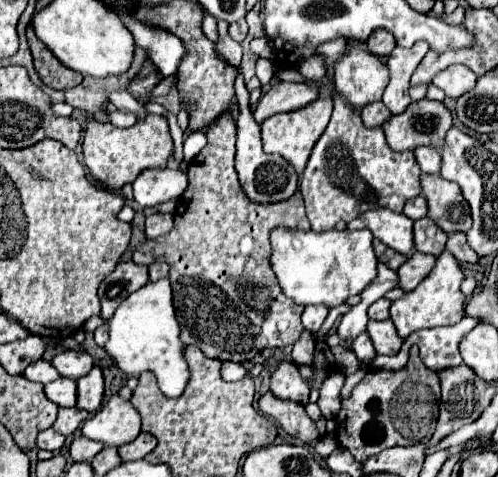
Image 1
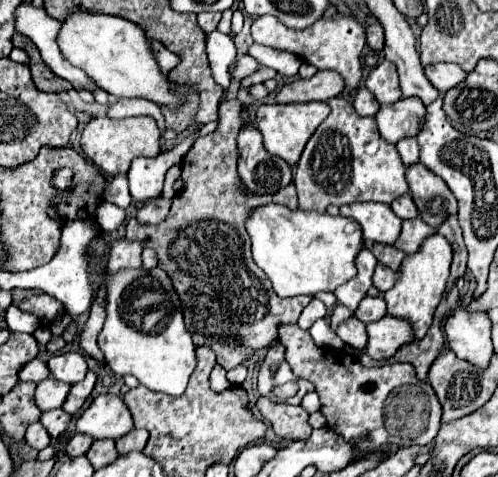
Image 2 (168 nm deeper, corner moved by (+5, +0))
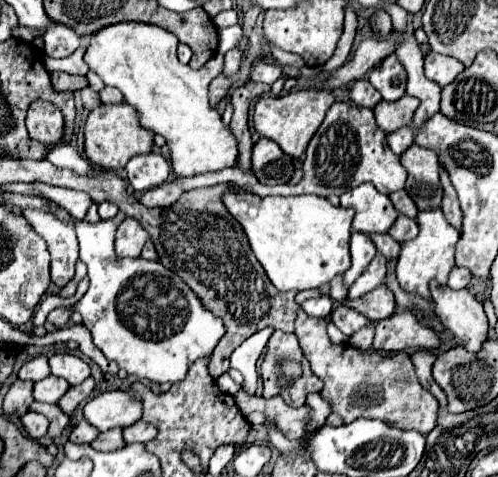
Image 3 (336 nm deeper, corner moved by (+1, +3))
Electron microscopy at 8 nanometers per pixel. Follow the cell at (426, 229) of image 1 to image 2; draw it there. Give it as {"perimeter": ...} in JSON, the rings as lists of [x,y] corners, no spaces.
{"perimeter":[[[413,218],[413,220],[403,220],[403,230],[399,240],[395,242],[395,248],[403,250],[407,256],[419,252],[423,240],[427,240],[429,236],[433,236],[437,230],[431,228],[429,224],[421,222],[421,218]]]}

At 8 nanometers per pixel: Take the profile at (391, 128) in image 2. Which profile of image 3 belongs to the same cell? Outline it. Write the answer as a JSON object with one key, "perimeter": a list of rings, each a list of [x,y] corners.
{"perimeter":[[[403,95],[401,99],[389,103],[389,101],[381,101],[375,105],[373,113],[375,113],[375,121],[377,125],[385,131],[391,133],[393,129],[401,129],[405,125],[411,123],[413,111],[419,107],[419,101],[415,97]]]}

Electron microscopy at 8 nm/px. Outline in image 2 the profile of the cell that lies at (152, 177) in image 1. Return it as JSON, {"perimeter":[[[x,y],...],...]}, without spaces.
{"perimeter":[[[195,136],[185,138],[179,146],[171,148],[165,154],[159,154],[155,158],[135,158],[131,162],[127,178],[129,178],[131,196],[135,202],[147,202],[147,200],[161,196],[165,172],[183,160],[183,156],[187,154],[187,150],[193,144],[191,138],[195,138]]]}

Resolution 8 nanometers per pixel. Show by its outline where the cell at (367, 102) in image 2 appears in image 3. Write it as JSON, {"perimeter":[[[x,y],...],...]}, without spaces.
{"perimeter":[[[359,79],[359,81],[351,83],[351,87],[349,87],[349,99],[355,105],[359,105],[359,107],[373,109],[381,101],[381,95],[379,95],[379,91],[367,79]]]}

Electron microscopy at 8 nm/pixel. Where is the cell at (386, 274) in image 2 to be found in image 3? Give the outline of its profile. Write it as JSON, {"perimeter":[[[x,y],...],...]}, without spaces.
{"perimeter":[[[377,253],[373,261],[367,265],[367,269],[357,277],[357,281],[348,288],[349,299],[357,299],[375,287],[379,287],[385,281],[385,257]]]}

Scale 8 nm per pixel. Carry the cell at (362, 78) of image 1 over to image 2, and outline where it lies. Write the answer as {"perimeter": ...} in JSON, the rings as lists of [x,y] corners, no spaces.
{"perimeter":[[[337,13],[335,18],[331,20],[321,18],[305,30],[289,30],[277,18],[261,16],[261,18],[255,18],[251,32],[257,44],[293,52],[299,58],[307,60],[309,64],[317,66],[319,70],[339,72],[345,82],[345,90],[349,92],[355,92],[363,80],[363,58],[361,56],[363,56],[363,48],[366,45],[366,33],[365,29],[351,16]]]}

